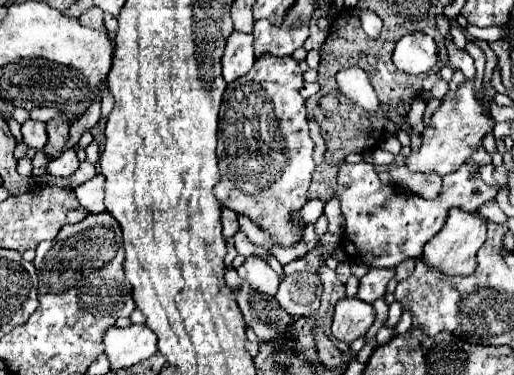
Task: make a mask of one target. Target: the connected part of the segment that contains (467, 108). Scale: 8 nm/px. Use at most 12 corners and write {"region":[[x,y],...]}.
{"region":[[456,70],[408,170],[458,170],[494,128]]}

